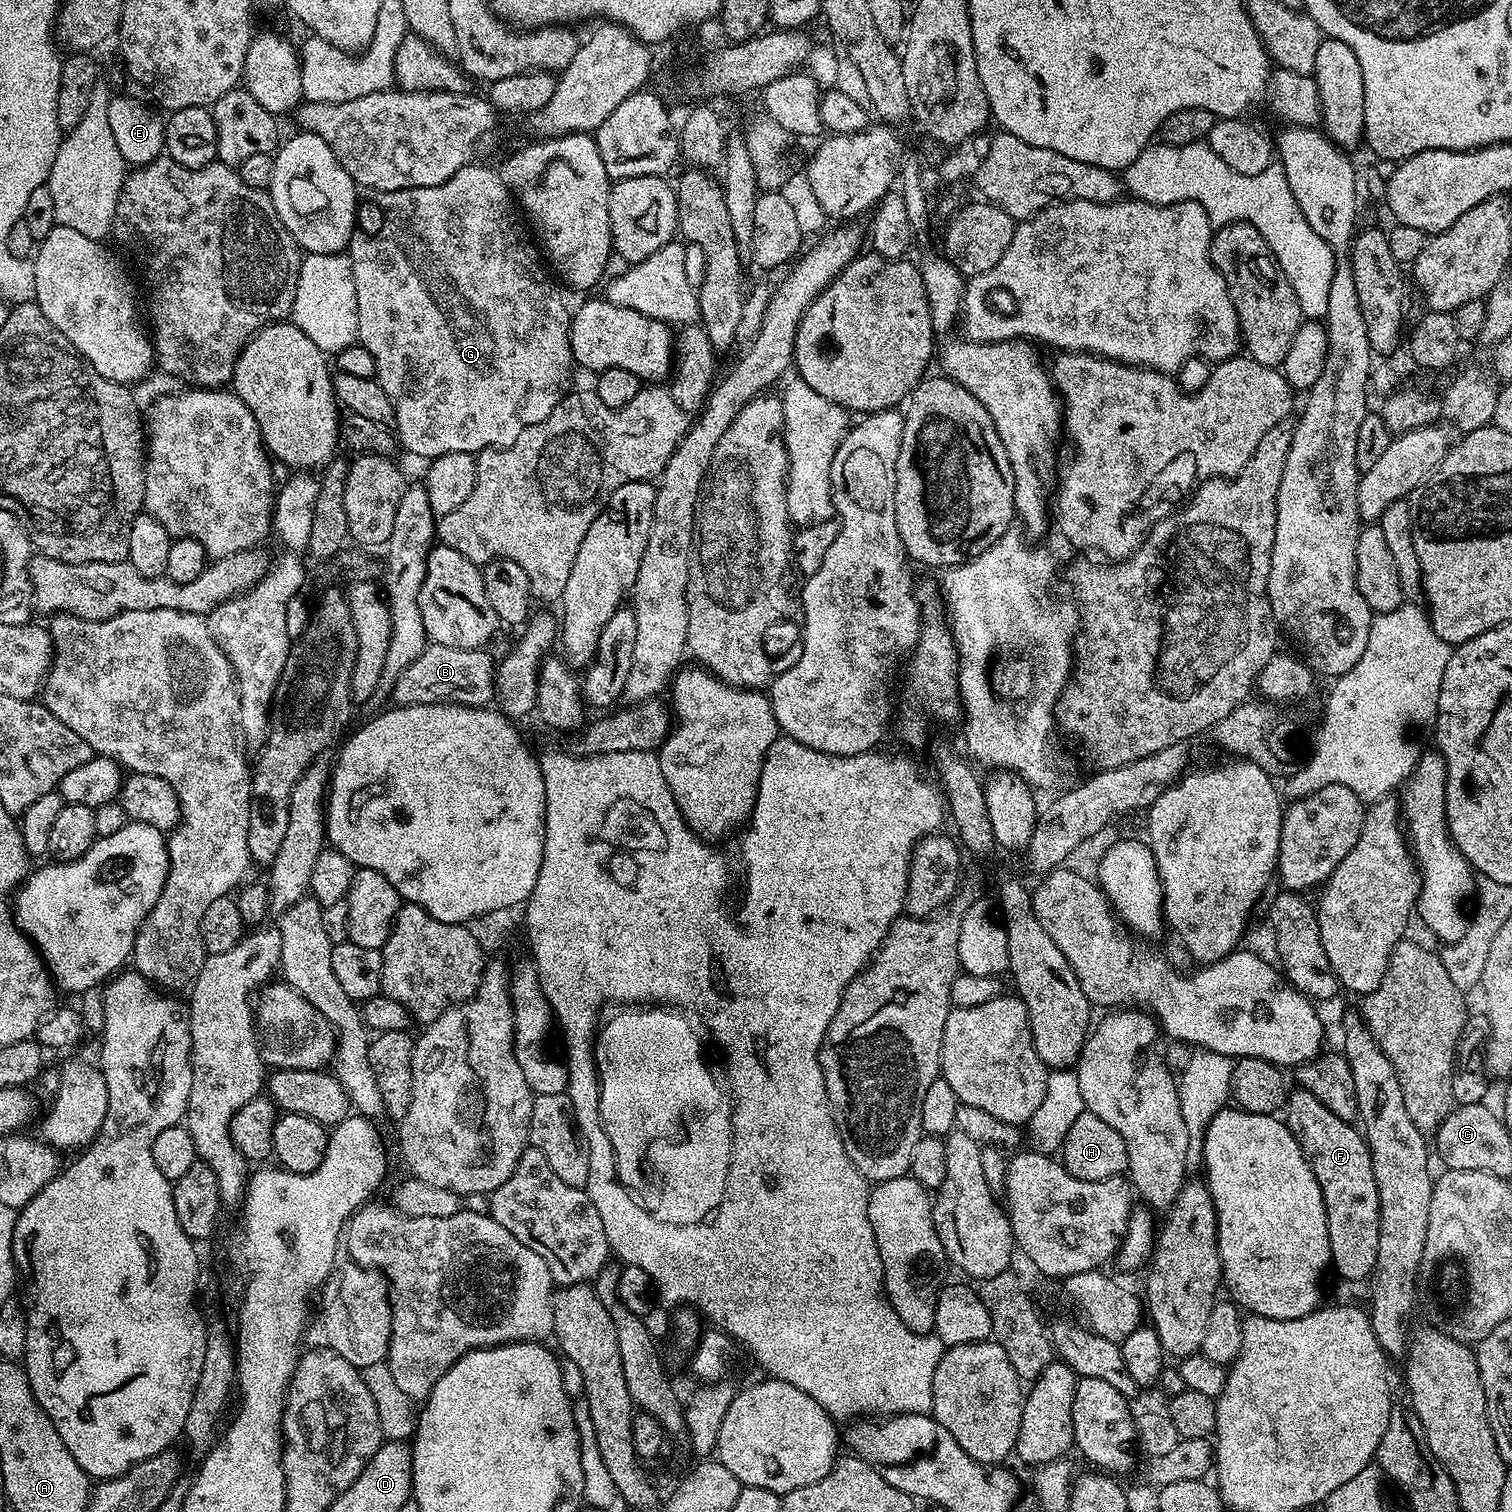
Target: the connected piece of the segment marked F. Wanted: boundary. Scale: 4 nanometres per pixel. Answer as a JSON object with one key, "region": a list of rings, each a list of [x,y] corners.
{"region":[[[1293,1087],[1282,1109],[1282,1119],[1298,1142],[1326,1206],[1326,1230],[1330,1238],[1331,1267],[1344,1280],[1371,1277],[1378,1262],[1380,1199],[1374,1166],[1361,1129],[1342,1121],[1309,1090]]]}

